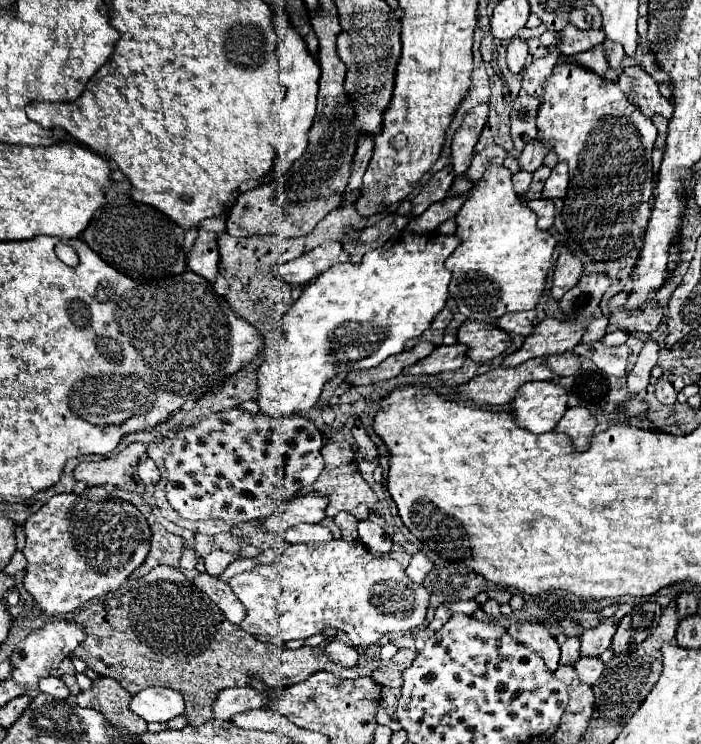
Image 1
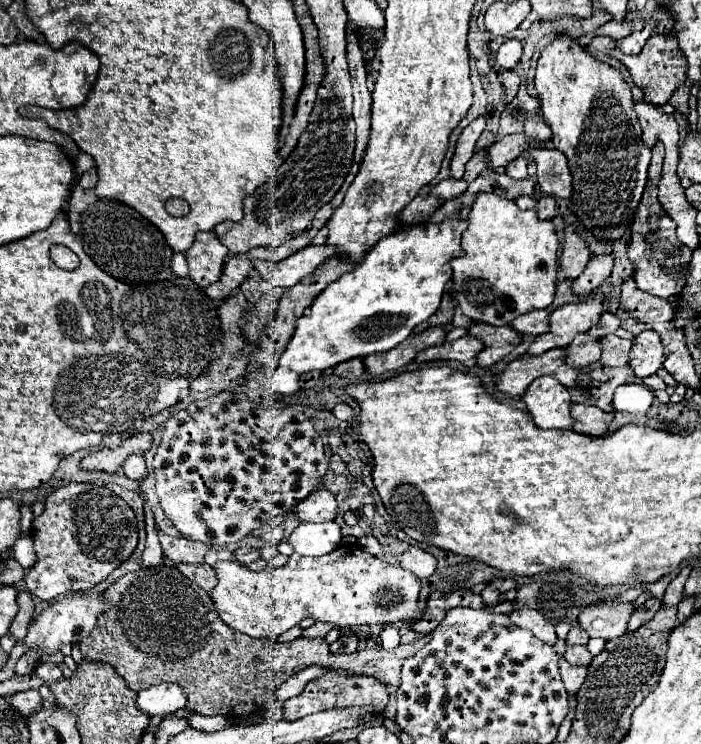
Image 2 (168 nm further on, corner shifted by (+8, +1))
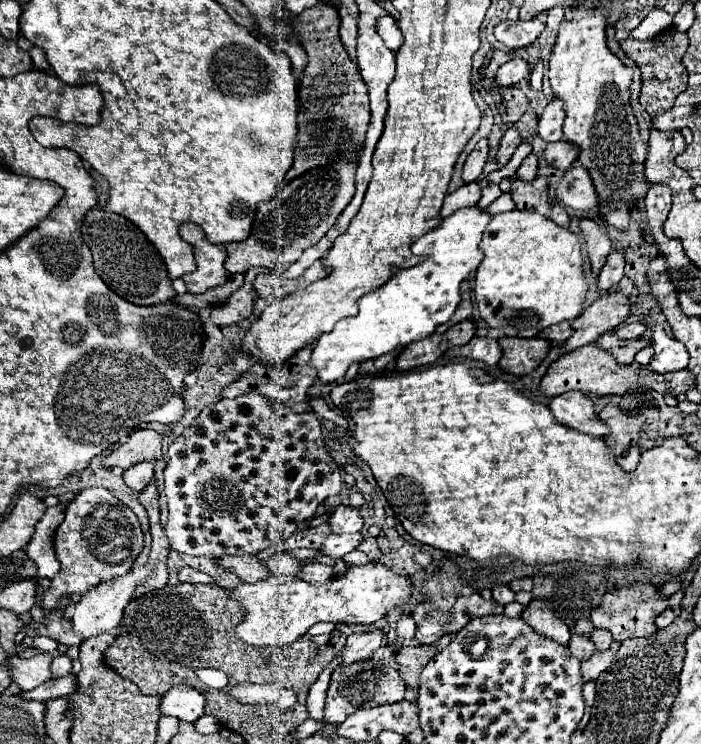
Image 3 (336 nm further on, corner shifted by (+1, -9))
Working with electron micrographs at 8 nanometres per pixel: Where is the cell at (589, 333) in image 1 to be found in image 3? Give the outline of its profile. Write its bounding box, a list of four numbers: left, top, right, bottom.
[614,323,646,339]

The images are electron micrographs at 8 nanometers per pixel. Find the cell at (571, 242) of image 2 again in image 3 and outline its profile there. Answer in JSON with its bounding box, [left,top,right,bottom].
[580,219,612,277]

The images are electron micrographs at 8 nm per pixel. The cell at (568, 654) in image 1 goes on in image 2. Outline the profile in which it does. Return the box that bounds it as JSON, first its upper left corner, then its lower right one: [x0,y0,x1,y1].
[567,623,589,645]

